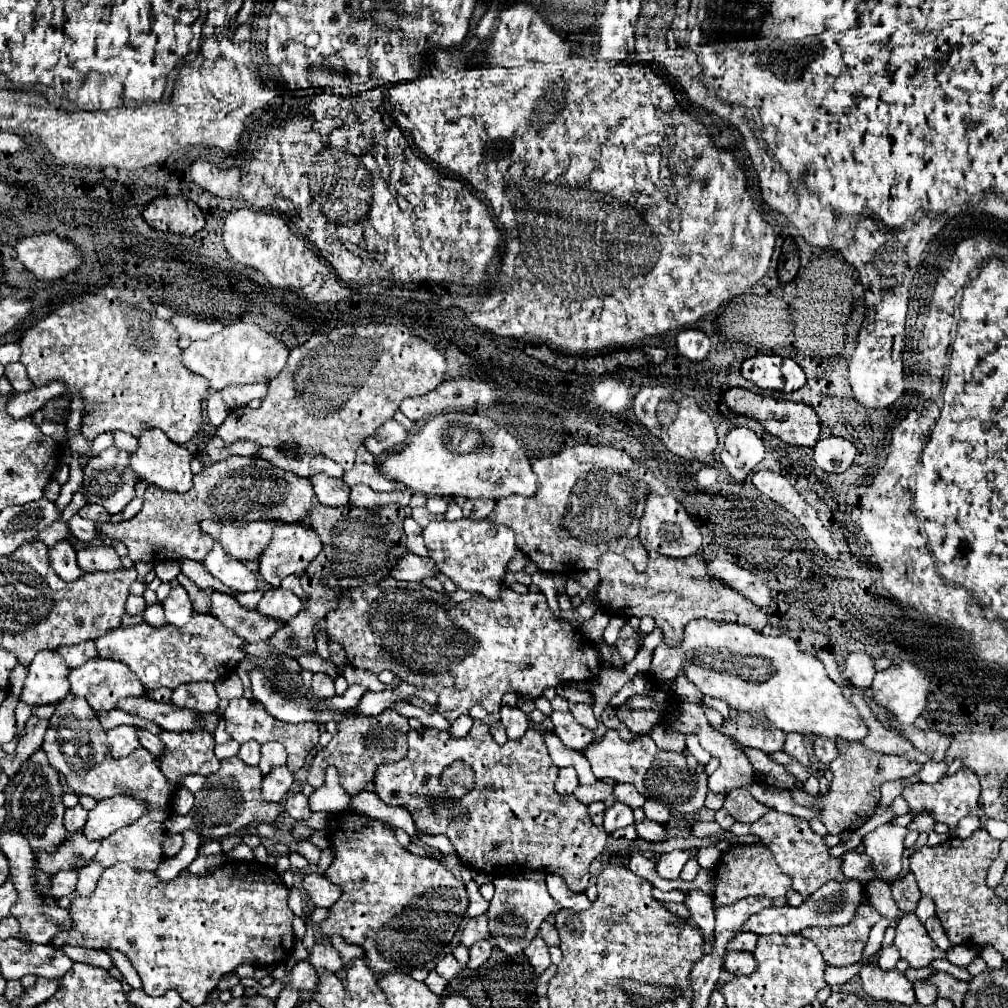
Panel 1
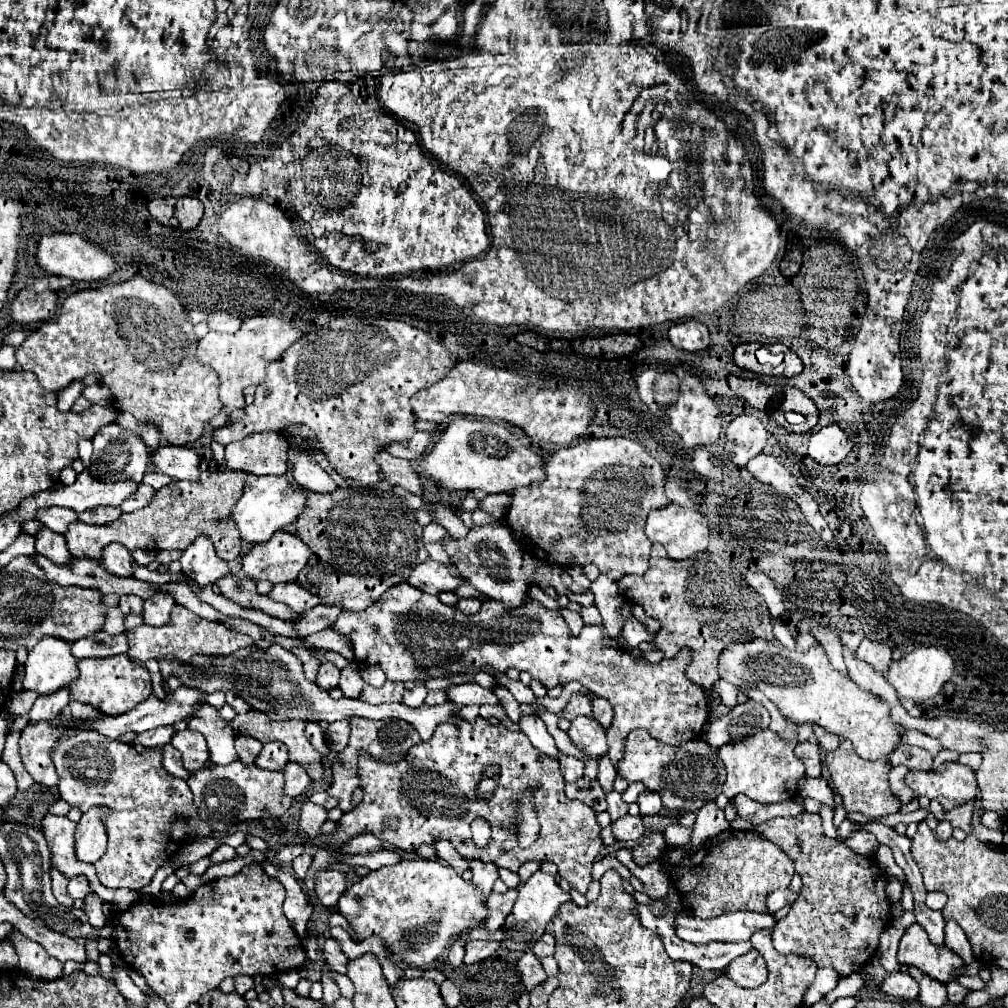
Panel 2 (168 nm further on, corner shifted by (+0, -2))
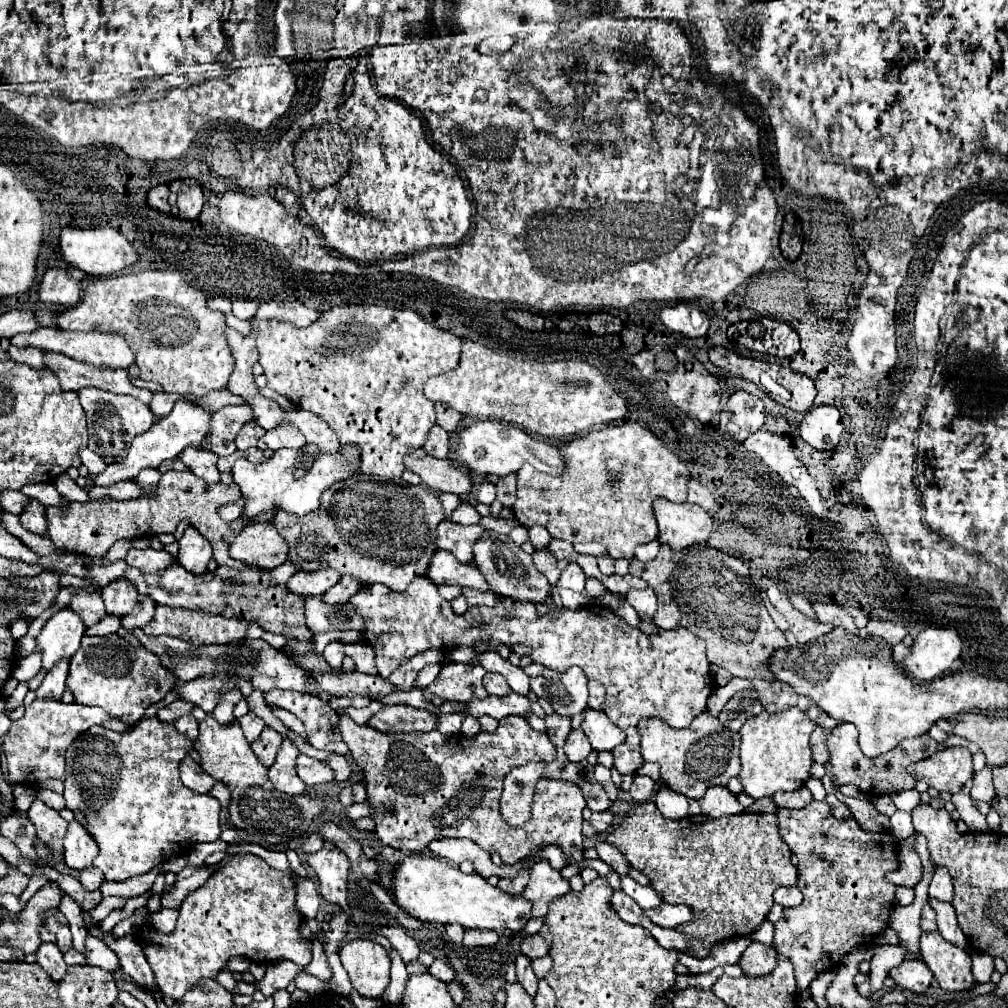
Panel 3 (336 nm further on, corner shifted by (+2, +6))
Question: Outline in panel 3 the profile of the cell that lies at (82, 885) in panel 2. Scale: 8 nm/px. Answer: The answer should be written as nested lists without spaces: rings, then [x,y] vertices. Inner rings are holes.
[[[88,867],[88,869],[80,871],[80,883],[86,891],[96,891],[100,887],[100,883],[104,881],[102,877],[104,877],[102,871],[96,869],[96,867]]]

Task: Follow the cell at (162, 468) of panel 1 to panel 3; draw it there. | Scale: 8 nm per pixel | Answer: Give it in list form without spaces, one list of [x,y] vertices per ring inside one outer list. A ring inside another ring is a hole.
[[[186,447],[178,459],[200,479],[206,483],[218,483],[220,481],[220,471],[216,469],[218,457],[212,451],[200,449],[200,447]]]

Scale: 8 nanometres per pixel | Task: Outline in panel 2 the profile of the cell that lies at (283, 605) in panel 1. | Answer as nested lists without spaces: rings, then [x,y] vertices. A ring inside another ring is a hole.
[[[282,583],[282,585],[274,585],[270,599],[286,603],[292,611],[308,611],[312,607],[316,607],[320,603],[320,597],[310,593],[308,589],[304,589],[302,585],[294,583]]]

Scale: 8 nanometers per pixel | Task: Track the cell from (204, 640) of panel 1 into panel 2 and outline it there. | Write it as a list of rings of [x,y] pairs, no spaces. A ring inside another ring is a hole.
[[[176,605],[176,609],[172,609],[170,613],[170,621],[162,627],[148,627],[148,625],[142,625],[142,627],[136,627],[132,631],[126,633],[128,639],[130,639],[130,659],[136,659],[136,661],[148,661],[148,659],[180,659],[180,661],[190,661],[192,655],[196,653],[204,653],[204,655],[230,655],[242,647],[250,647],[252,645],[252,639],[236,629],[230,629],[226,625],[220,625],[220,623],[212,623],[212,621],[206,621],[198,615],[194,615],[192,611],[188,611],[186,607],[182,605]]]

